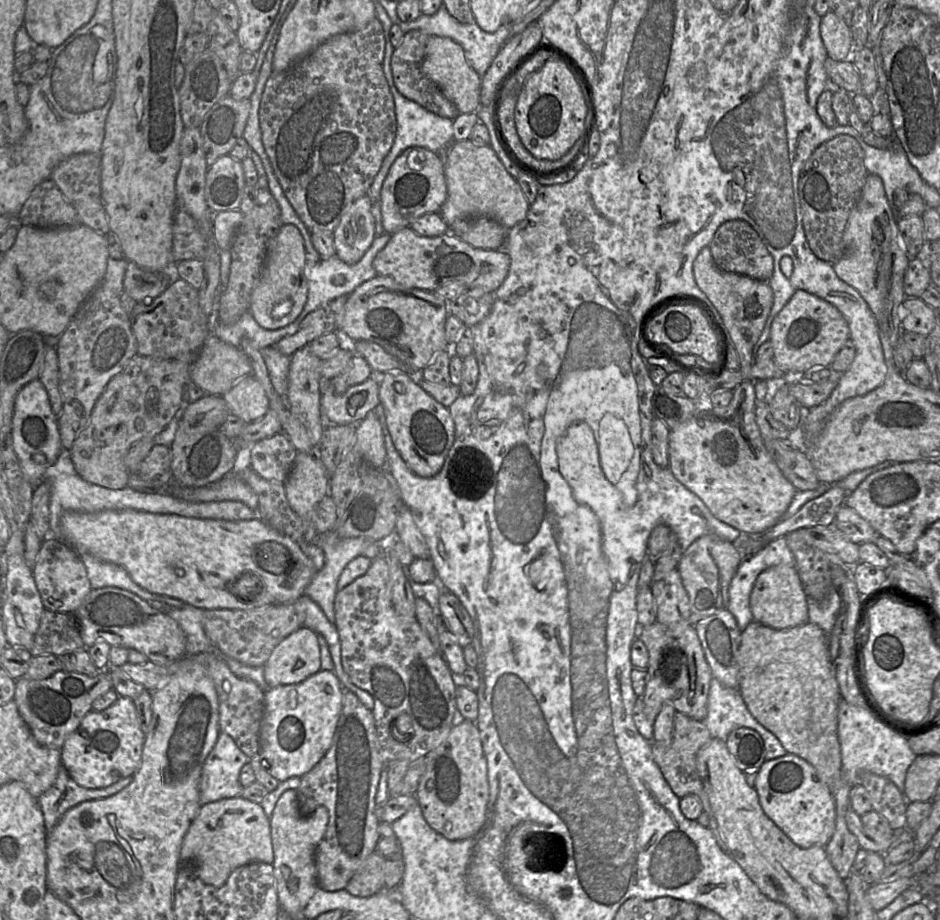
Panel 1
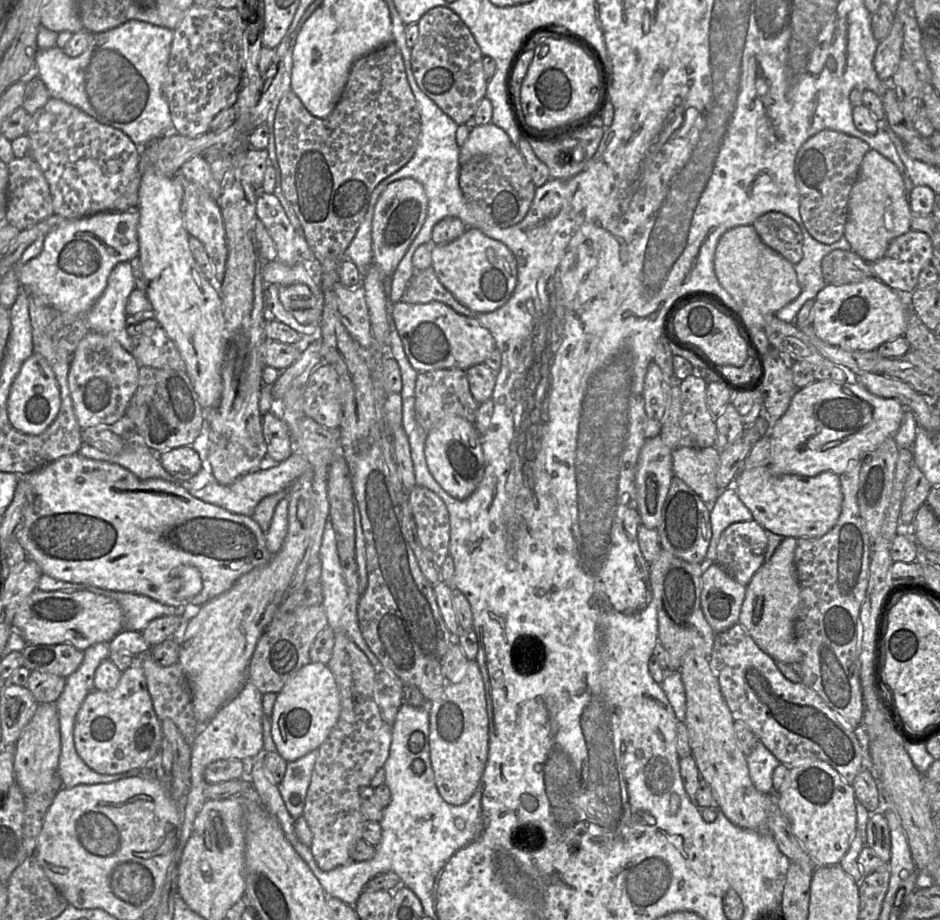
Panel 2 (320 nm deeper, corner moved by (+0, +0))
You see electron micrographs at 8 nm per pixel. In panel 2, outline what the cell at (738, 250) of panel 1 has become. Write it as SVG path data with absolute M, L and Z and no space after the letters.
M769 212L759 217L752 226L765 245L793 265L798 264L803 255L803 235L793 219L782 213Z

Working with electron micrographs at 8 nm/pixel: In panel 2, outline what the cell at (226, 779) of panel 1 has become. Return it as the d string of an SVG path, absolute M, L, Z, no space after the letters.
M246 682L237 695L223 706L208 725L201 731L192 744L191 786L184 807L180 840L175 854L179 862L184 847L192 831L194 821L207 801L205 789L208 785L204 778L206 767L222 759L253 759L264 747L263 741L263 694L250 682Z

